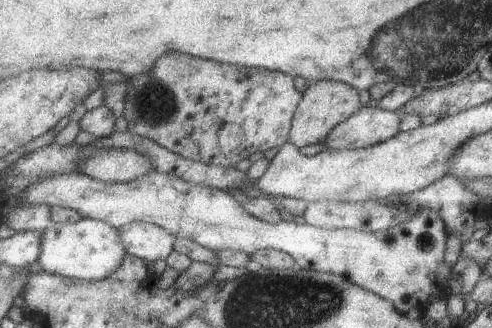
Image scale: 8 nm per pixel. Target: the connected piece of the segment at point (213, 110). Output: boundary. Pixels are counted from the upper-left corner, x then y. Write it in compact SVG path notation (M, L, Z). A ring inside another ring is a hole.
M176 52L160 60L151 72L129 81L124 114L128 130L180 156L226 168L258 150L282 148L291 139L293 120L303 99L292 75Z

